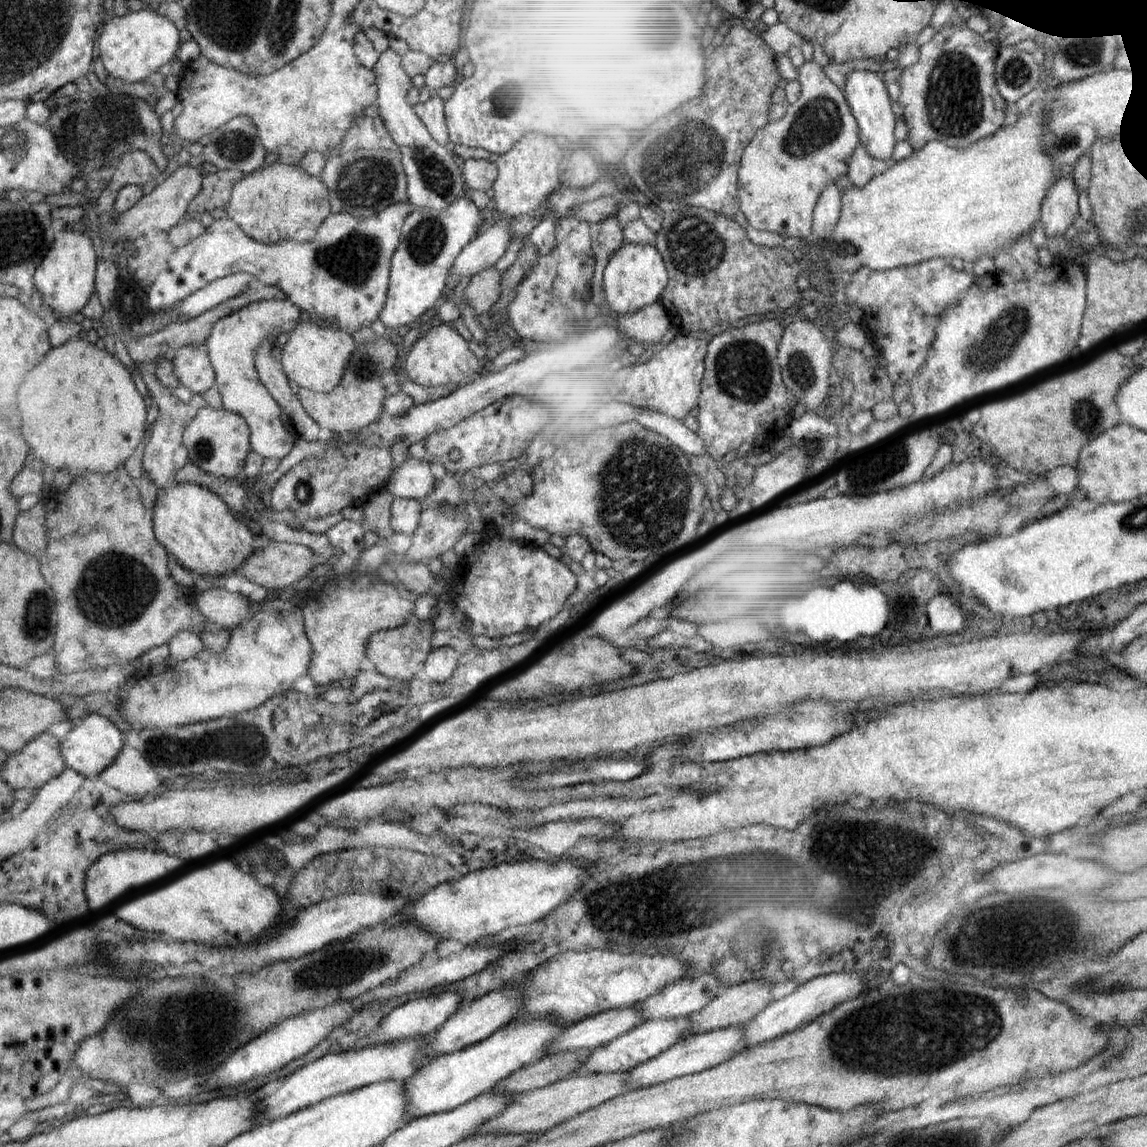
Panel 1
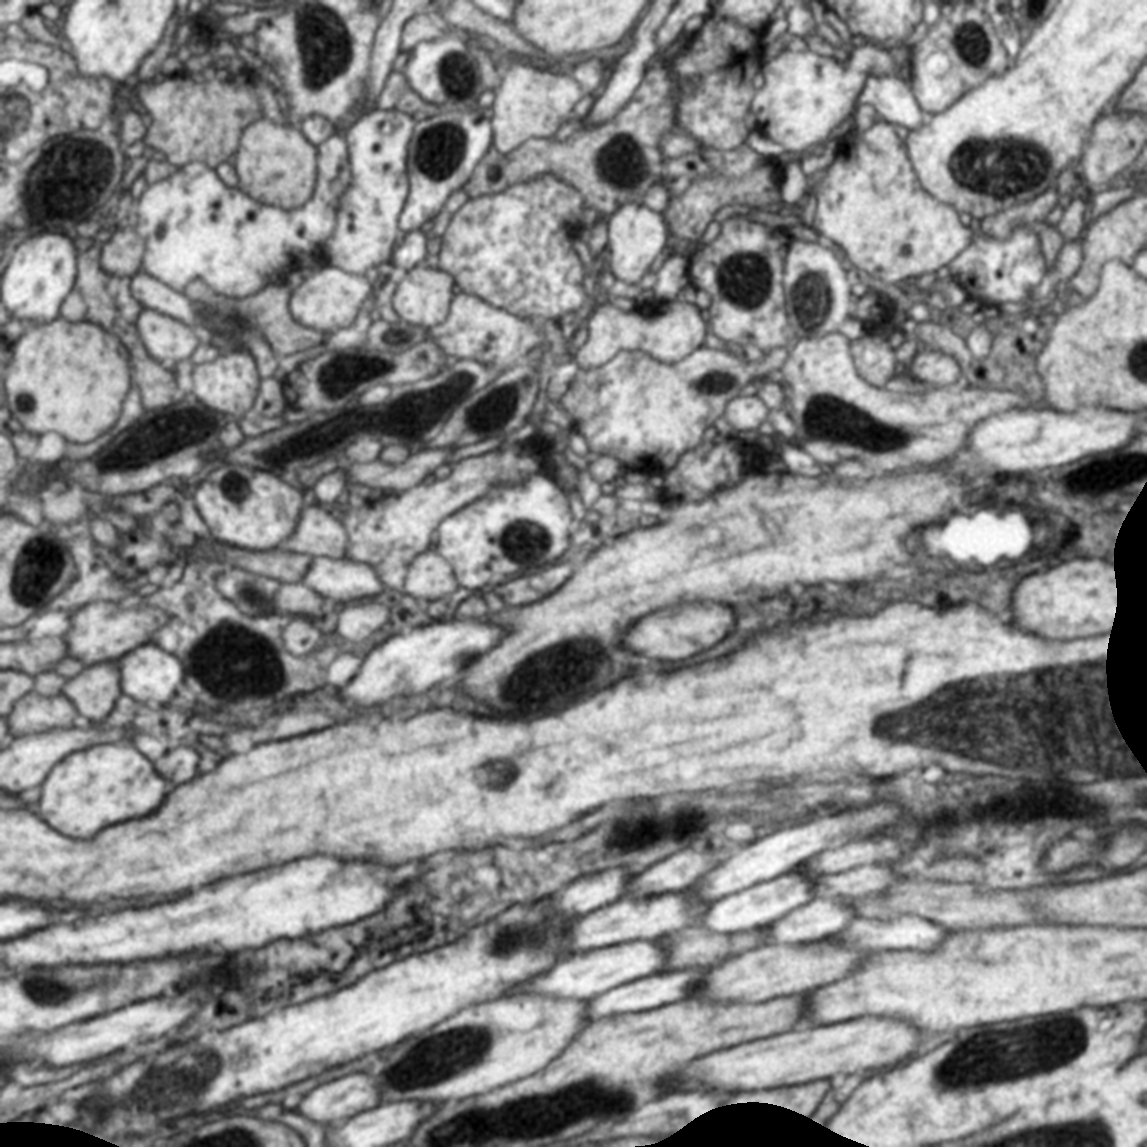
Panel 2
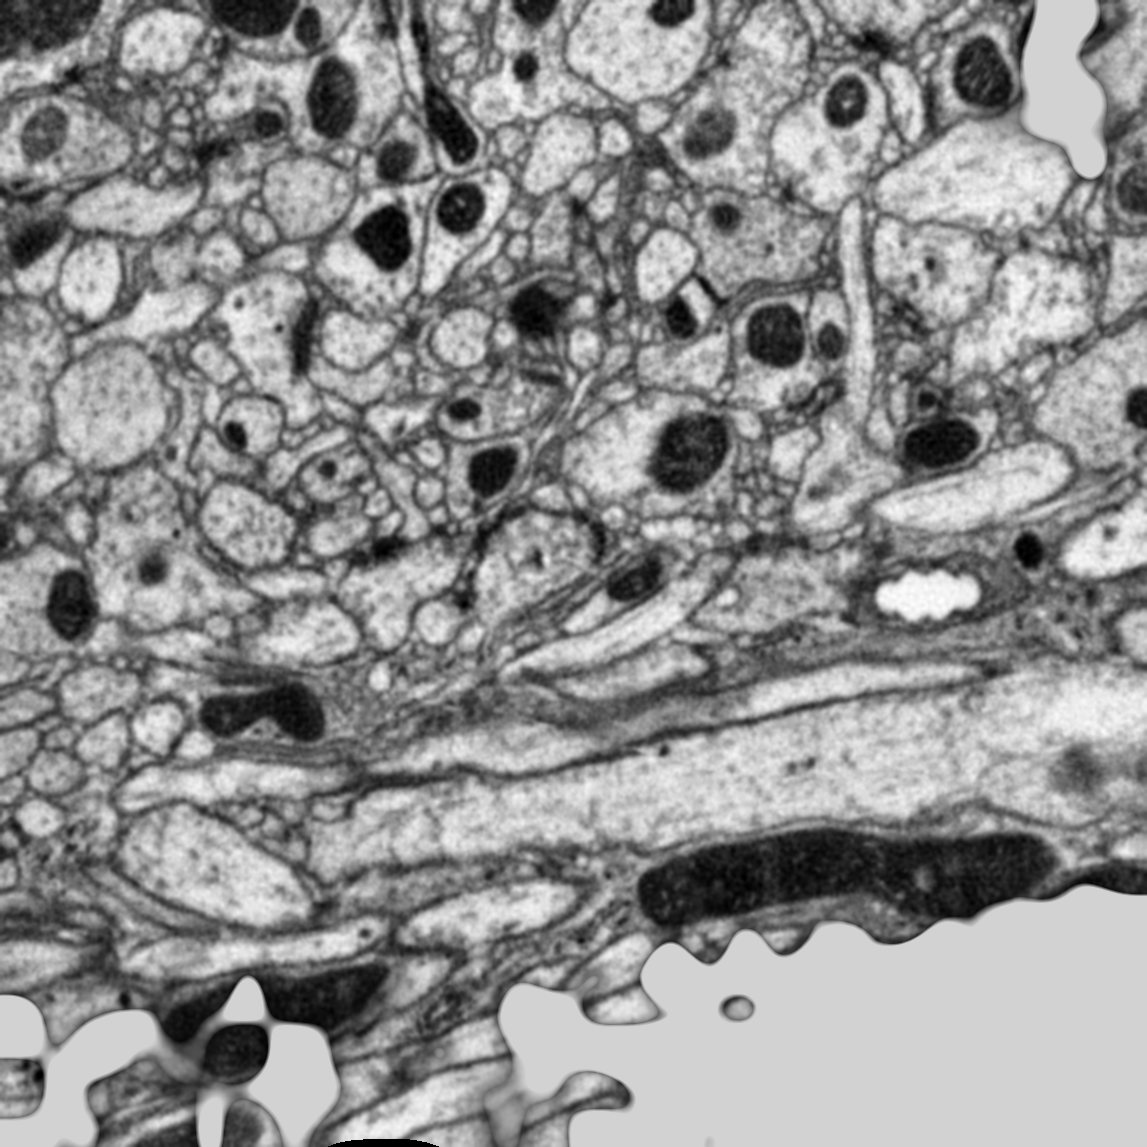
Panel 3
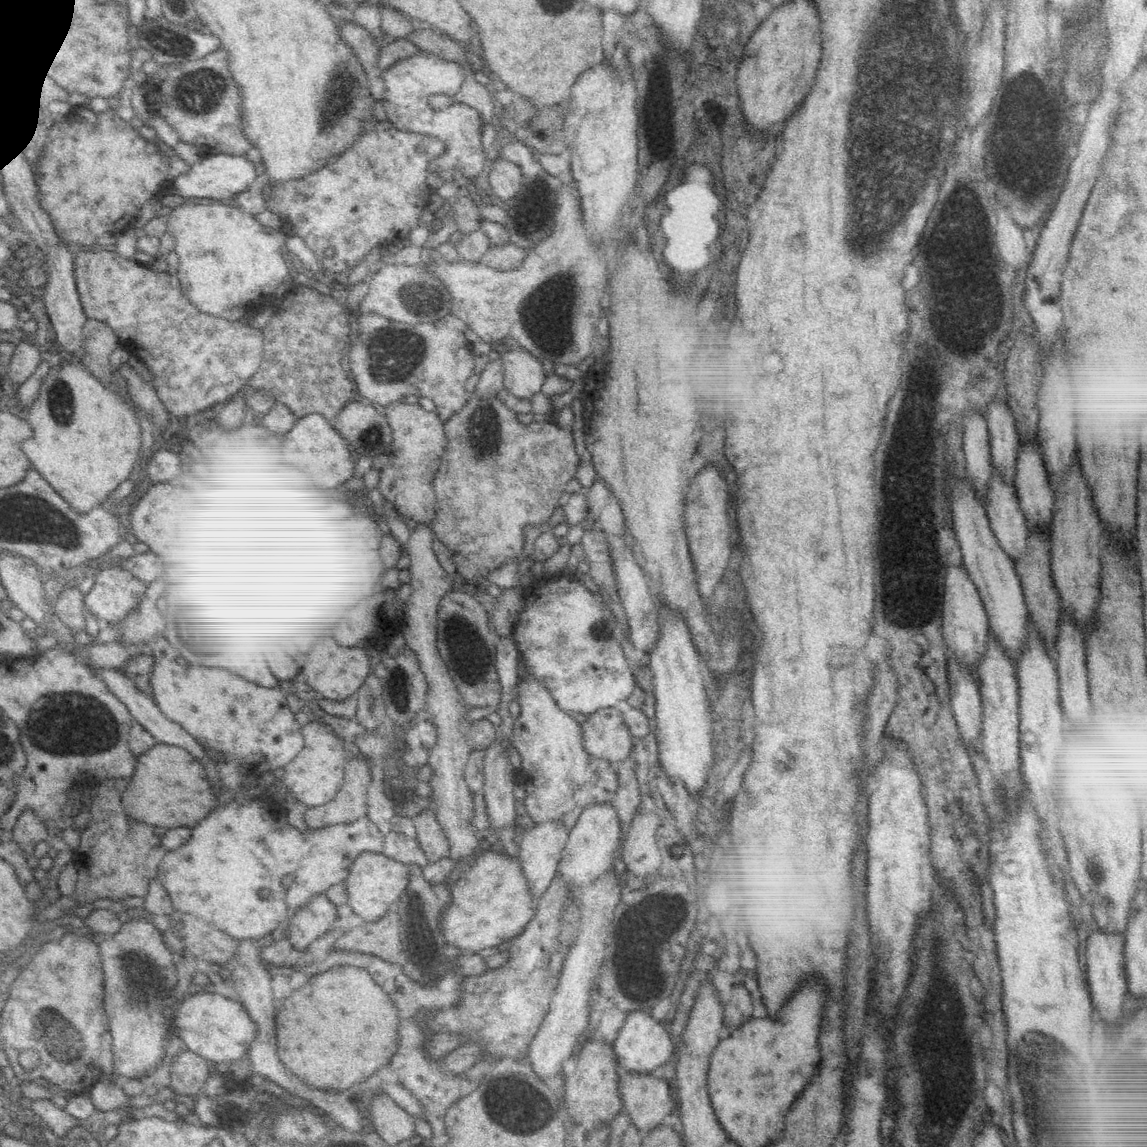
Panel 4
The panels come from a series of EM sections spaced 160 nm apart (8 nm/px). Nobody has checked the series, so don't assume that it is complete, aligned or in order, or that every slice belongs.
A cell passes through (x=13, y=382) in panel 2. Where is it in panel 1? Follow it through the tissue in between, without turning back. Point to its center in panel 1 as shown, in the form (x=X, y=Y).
(x=81, y=411)

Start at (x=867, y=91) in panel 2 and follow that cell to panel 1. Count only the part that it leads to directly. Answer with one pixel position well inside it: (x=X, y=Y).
(x=870, y=103)

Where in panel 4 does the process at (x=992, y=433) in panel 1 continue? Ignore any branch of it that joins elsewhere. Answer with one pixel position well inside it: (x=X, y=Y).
(x=538, y=34)

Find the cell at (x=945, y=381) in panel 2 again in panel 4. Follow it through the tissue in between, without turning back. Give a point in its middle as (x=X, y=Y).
(x=505, y=176)

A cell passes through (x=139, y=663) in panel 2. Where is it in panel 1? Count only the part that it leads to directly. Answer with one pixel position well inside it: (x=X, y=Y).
(x=90, y=748)

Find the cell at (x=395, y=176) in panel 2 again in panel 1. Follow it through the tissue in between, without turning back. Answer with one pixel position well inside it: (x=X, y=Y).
(x=343, y=275)

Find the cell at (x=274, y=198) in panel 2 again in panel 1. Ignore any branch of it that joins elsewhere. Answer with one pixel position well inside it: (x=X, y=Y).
(x=281, y=202)

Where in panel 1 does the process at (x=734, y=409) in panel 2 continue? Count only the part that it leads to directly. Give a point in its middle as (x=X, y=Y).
(x=773, y=487)

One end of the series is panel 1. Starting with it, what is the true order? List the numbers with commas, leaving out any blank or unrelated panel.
1, 3, 4, 2

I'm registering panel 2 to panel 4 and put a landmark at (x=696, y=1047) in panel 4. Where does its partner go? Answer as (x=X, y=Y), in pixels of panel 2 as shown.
(x=133, y=729)

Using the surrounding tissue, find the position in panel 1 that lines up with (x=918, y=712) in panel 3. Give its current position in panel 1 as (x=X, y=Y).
(x=879, y=729)

